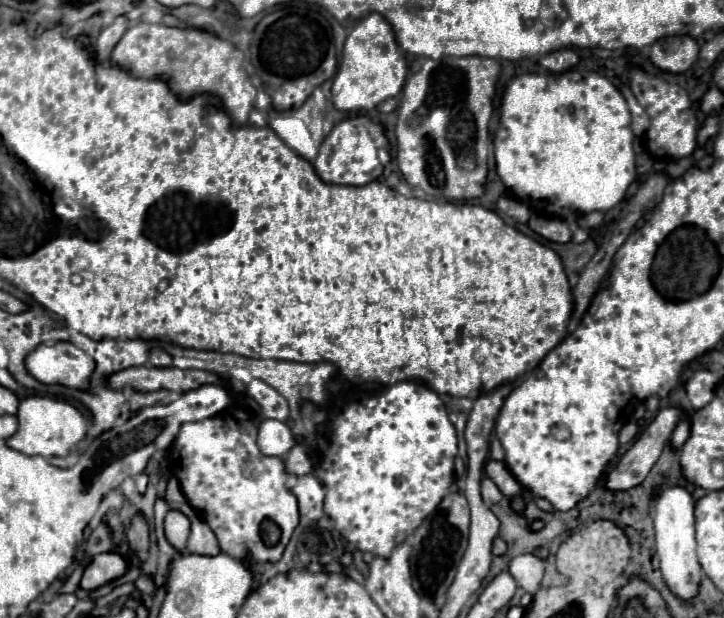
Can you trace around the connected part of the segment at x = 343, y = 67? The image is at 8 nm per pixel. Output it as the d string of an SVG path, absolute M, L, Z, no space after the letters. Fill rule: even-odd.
M380 14L362 18L348 34L342 50L342 62L332 82L332 102L340 112L364 112L380 106L384 100L394 98L408 76L408 68L400 48L396 46L392 28Z

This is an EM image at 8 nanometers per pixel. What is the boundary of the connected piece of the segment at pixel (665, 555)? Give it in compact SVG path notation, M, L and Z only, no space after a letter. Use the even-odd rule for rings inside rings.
M676 486L660 490L658 496L650 498L650 504L654 508L656 556L660 562L664 584L676 598L688 602L698 596L698 588L704 578L702 566L696 557L694 499L685 488Z

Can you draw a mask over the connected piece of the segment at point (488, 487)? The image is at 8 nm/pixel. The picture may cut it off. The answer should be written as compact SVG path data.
M484 478L484 480L482 480L482 500L484 500L484 504L486 504L486 506L492 506L492 504L496 504L500 498L502 498L502 494L500 494L500 490L496 488L496 484L494 484L490 478Z

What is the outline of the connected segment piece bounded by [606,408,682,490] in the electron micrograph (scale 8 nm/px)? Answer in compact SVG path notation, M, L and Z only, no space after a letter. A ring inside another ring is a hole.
M662 408L658 412L658 416L654 418L654 422L636 438L636 442L630 446L630 450L620 458L618 466L608 472L608 476L606 476L606 488L608 490L628 490L628 488L634 488L634 486L642 484L644 478L648 476L650 468L660 458L660 454L662 454L666 442L670 440L672 430L676 428L676 422L680 422L680 418L682 418L682 410L680 408Z

